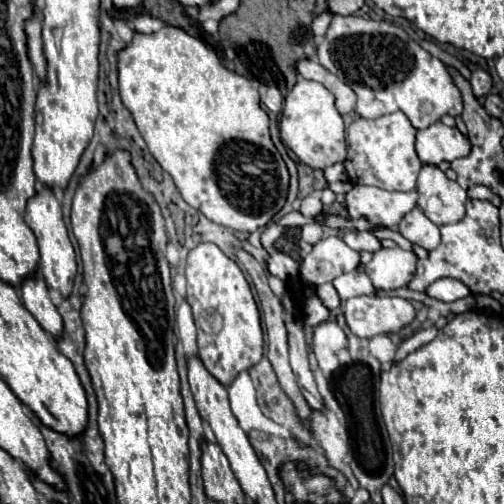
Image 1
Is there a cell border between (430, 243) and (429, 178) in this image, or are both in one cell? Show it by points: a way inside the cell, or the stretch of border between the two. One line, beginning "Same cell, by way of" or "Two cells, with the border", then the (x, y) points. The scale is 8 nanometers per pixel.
Two cells, with the border (417, 206), (422, 209), (424, 215), (432, 223), (439, 226)

